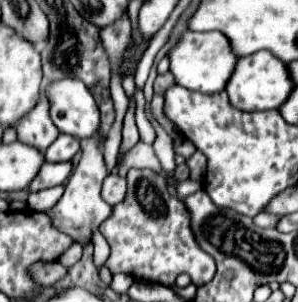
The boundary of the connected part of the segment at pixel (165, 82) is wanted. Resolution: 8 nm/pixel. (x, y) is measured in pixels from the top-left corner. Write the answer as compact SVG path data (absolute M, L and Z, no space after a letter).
M167 71L167 73L163 73L163 75L157 75L153 89L155 89L155 93L163 95L171 85L175 85L175 77L171 77L171 71Z

